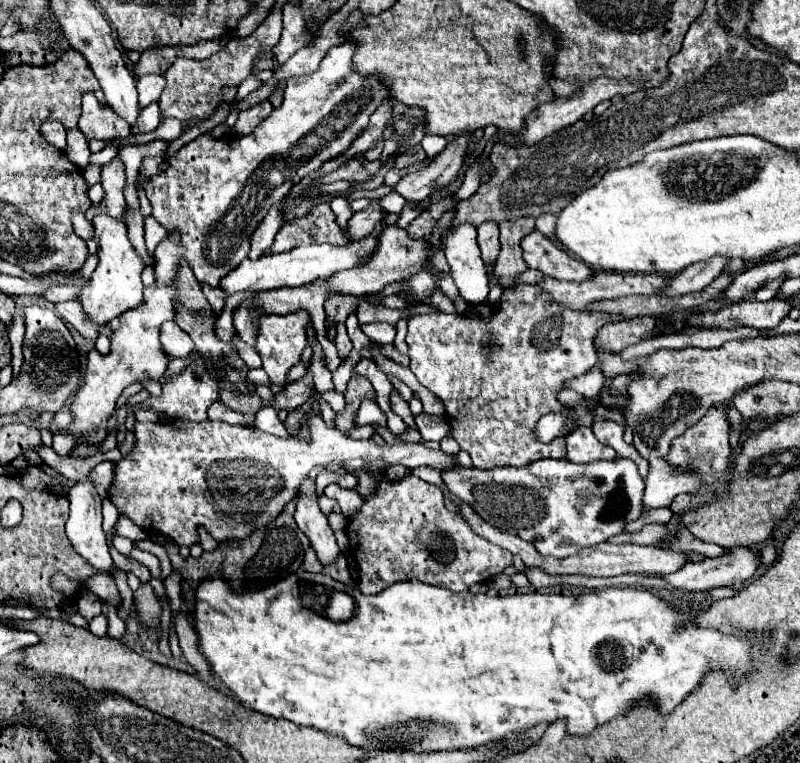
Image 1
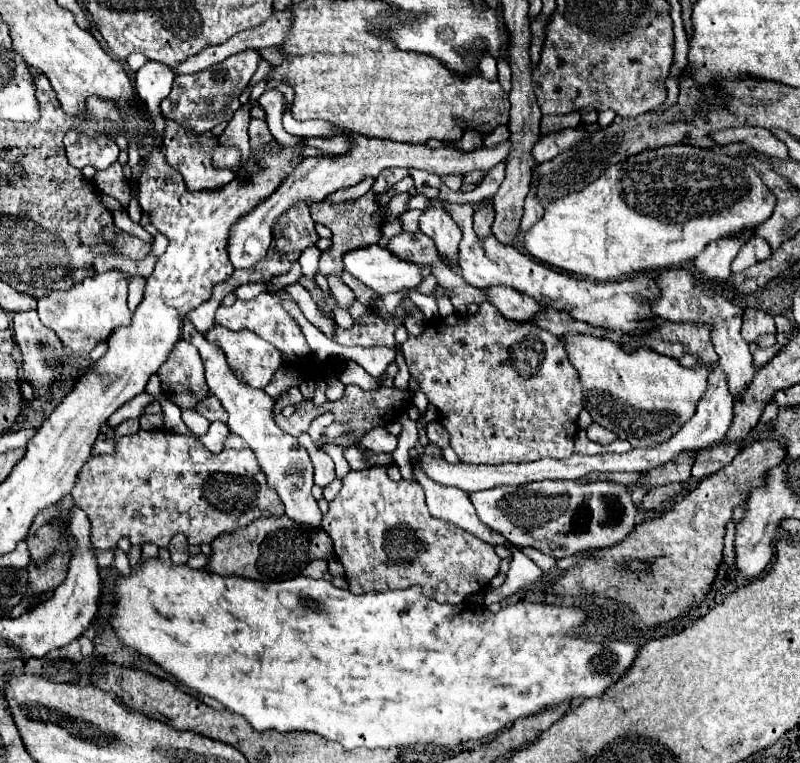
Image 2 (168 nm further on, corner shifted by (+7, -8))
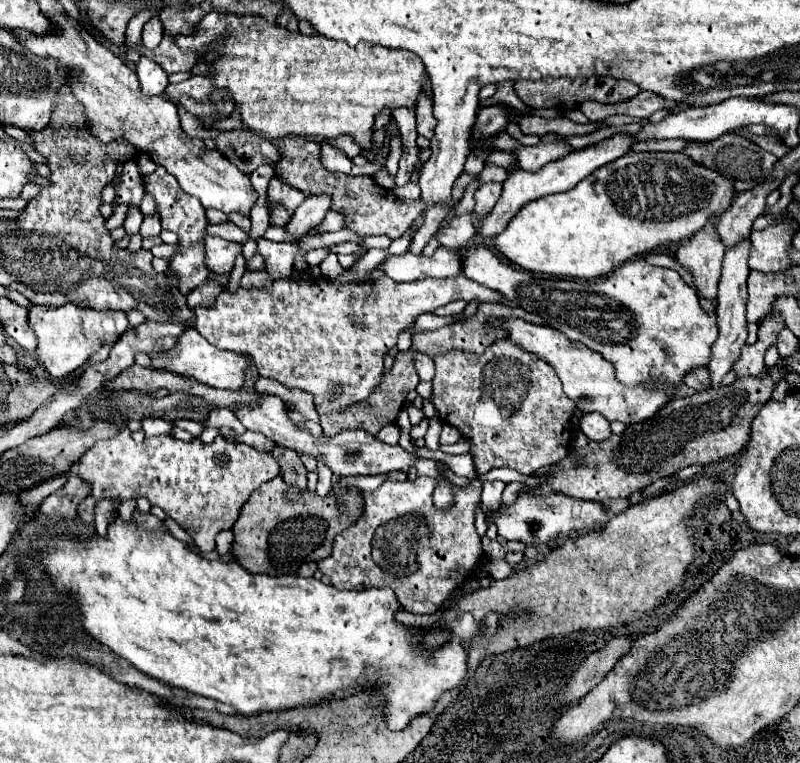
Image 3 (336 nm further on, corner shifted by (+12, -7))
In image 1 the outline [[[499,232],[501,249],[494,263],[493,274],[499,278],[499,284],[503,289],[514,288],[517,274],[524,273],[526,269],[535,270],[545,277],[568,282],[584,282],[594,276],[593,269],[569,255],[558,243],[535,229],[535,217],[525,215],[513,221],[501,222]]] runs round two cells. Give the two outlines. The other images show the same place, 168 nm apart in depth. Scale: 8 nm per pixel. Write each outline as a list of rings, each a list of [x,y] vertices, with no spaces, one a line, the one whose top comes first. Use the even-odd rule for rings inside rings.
[[[525,215],[513,221],[501,222],[499,225],[500,253],[494,263],[493,274],[499,278],[503,289],[515,287],[517,274],[527,269],[521,258],[521,242],[535,229],[535,217]]]
[[[537,229],[522,239],[521,258],[527,269],[556,280],[584,282],[591,280],[595,273]]]

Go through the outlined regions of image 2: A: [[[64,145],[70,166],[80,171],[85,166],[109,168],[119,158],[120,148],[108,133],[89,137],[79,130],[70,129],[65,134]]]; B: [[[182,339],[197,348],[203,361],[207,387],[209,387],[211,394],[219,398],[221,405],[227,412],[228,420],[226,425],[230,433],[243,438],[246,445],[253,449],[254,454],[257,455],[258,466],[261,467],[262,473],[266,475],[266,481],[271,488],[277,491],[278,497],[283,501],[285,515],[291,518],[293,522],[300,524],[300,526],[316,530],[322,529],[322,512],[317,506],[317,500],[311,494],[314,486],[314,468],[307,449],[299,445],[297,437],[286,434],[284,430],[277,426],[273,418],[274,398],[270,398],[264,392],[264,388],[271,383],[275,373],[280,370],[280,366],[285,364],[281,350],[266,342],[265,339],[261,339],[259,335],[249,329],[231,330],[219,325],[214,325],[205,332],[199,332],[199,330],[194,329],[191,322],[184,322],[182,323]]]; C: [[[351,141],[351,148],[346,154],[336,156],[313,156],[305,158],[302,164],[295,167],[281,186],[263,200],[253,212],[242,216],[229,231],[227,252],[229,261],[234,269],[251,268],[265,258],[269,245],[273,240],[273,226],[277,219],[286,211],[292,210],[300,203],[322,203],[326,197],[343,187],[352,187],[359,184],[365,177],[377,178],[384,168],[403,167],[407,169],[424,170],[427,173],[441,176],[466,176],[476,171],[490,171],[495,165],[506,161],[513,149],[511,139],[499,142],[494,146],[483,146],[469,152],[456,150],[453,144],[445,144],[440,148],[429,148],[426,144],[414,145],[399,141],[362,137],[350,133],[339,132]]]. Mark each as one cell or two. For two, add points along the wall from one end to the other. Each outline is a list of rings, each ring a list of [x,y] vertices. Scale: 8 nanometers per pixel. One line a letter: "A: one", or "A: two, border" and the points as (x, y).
A: one
B: two, border (204, 332), (221, 350), (228, 366), (237, 376), (250, 386), (263, 389)
C: one

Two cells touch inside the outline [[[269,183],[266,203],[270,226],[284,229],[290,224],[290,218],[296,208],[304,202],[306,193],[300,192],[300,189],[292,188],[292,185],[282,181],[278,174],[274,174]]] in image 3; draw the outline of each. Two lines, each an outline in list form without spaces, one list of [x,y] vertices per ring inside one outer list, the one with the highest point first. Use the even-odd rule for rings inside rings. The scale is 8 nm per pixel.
[[[274,174],[269,183],[267,200],[284,206],[291,214],[295,213],[296,208],[306,198],[306,193],[300,192],[300,189],[292,188],[292,185],[282,181],[278,174]]]
[[[266,200],[266,203],[271,227],[281,227],[284,229],[284,227],[290,224],[290,218],[292,217],[291,212],[287,211],[284,206],[269,202],[269,200]]]

